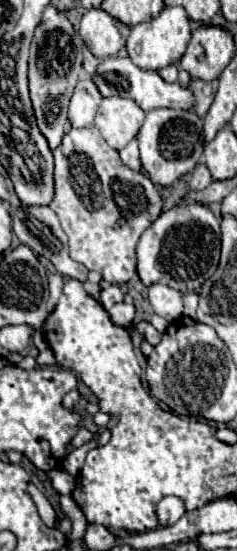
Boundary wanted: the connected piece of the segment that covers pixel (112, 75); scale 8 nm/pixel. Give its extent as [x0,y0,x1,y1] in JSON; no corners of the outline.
[92,56,194,112]

